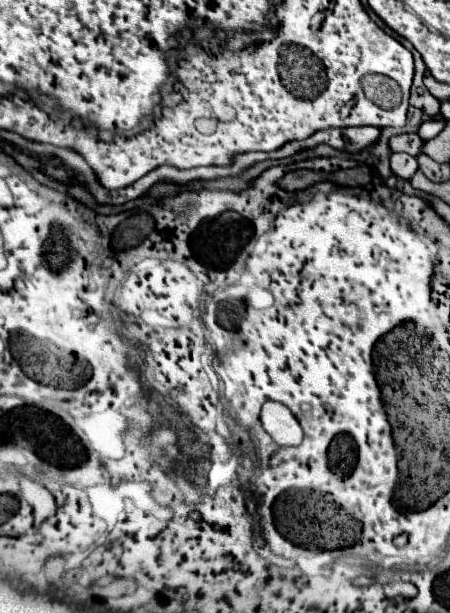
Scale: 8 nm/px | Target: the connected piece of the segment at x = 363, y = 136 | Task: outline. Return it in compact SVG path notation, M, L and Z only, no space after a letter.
M350 127L350 129L324 129L312 135L310 149L326 143L338 151L360 153L366 147L374 145L380 137L380 129L376 127Z

